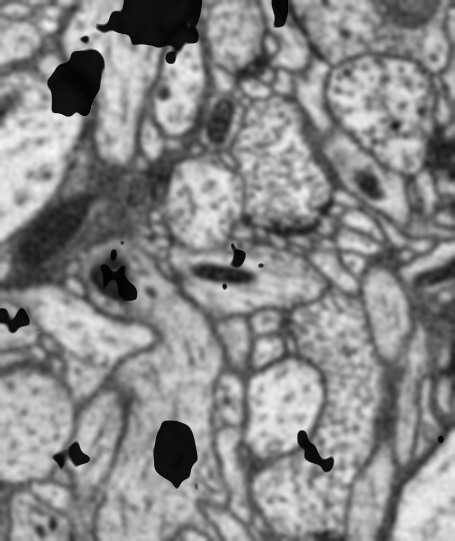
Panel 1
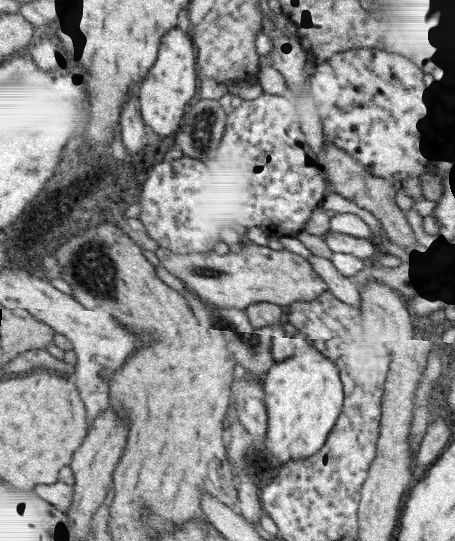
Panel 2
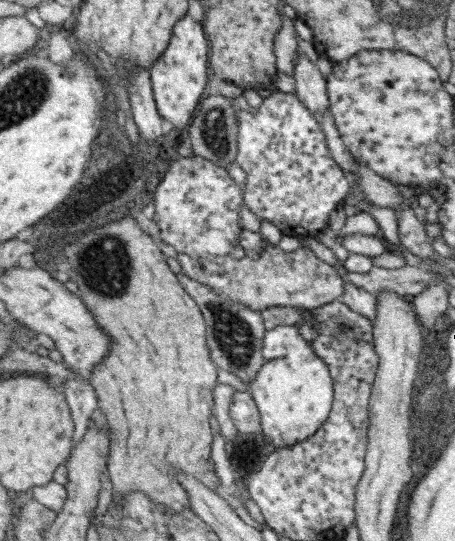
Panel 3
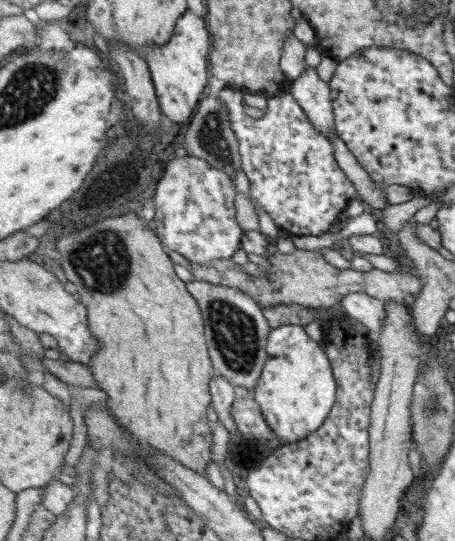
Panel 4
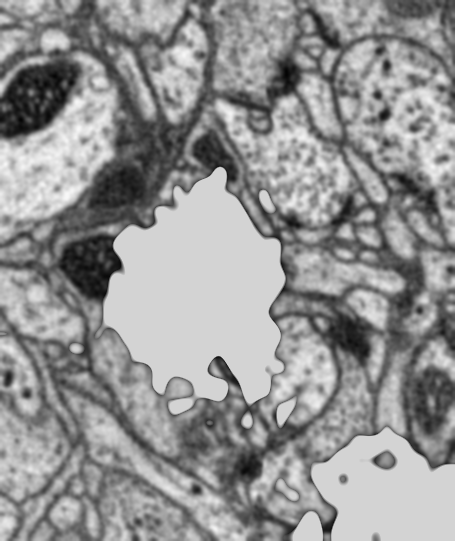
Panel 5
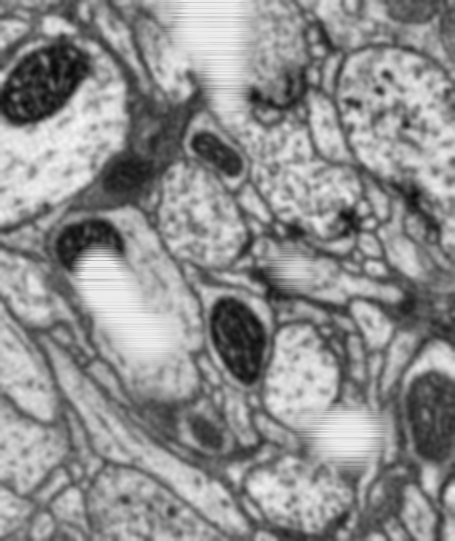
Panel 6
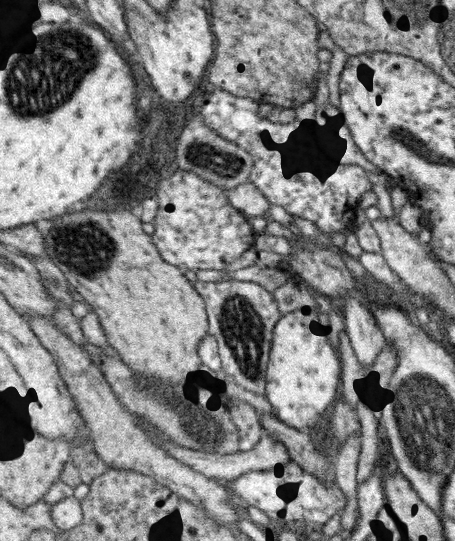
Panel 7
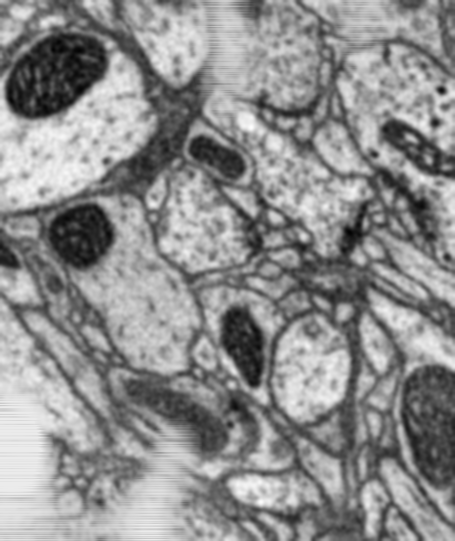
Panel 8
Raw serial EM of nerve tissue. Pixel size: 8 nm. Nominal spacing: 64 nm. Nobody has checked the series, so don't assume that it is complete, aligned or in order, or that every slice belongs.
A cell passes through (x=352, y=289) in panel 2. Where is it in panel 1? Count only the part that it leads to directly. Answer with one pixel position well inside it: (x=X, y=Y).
(x=330, y=263)

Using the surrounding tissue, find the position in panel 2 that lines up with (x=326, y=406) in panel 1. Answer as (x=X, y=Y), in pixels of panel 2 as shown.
(x=339, y=409)

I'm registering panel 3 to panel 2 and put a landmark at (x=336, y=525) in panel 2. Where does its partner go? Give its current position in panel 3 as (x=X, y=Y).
(x=326, y=516)

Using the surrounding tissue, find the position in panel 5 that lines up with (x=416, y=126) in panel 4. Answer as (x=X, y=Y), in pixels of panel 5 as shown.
(x=416, y=117)

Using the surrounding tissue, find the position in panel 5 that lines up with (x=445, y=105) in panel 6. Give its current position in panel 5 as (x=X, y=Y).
(x=445, y=96)

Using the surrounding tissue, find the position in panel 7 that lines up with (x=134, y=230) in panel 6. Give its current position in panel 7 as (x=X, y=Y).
(x=132, y=239)

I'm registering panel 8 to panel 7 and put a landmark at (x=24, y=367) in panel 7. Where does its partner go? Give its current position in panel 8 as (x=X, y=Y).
(x=23, y=369)

